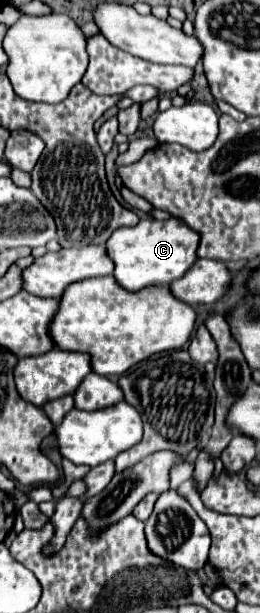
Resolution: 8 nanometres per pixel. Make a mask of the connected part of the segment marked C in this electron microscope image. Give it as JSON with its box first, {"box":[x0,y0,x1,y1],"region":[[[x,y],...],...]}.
{"box":[106,217,200,291],"region":[[[170,217],[166,221],[156,221],[156,219],[142,219],[138,225],[134,227],[120,227],[112,233],[112,237],[108,239],[106,243],[106,249],[108,249],[108,255],[110,259],[114,261],[114,277],[116,281],[126,287],[128,291],[138,291],[138,289],[144,289],[148,285],[170,285],[174,279],[180,279],[198,259],[196,255],[196,249],[198,249],[198,243],[200,243],[200,233],[190,229],[186,223]]]}

